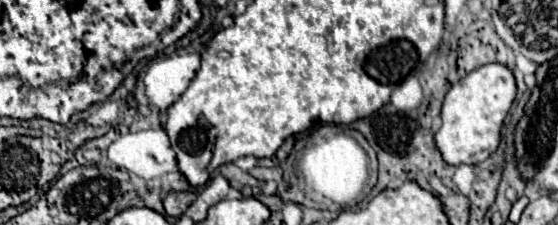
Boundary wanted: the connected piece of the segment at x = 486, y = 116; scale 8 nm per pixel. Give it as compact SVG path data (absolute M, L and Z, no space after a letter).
M488 63L468 73L448 91L442 105L442 127L434 135L442 159L448 165L480 163L490 157L500 145L502 123L516 97L516 79L506 65Z

